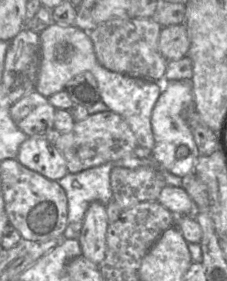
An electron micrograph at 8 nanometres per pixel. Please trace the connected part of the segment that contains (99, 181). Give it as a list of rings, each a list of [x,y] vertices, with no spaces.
[[[133,154],[117,161],[108,162],[100,166],[92,167],[78,173],[67,173],[63,178],[57,180],[58,184],[64,189],[68,202],[68,223],[82,222],[84,215],[93,201],[98,201],[104,205],[112,200],[112,190],[110,184],[110,174],[114,167],[135,169],[142,166],[156,167],[162,170],[165,183],[170,186],[182,187],[182,178],[163,170],[151,156],[138,158]]]

